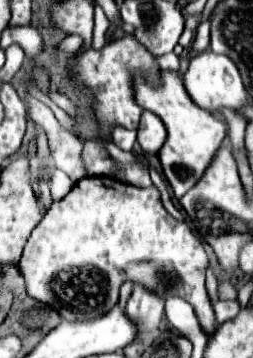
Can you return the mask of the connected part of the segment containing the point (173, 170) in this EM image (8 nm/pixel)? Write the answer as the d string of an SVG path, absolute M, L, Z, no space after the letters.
M162 72L162 88L150 88L142 78L136 78L134 92L136 92L138 104L142 108L158 114L168 130L168 138L166 138L164 146L160 148L158 156L162 162L164 176L168 178L168 182L174 190L174 196L182 198L190 188L194 188L198 184L198 180L204 176L206 168L212 164L218 148L222 146L222 142L228 134L228 126L224 120L220 120L212 112L200 108L190 98L190 94L186 94L182 76L178 76L176 72Z

